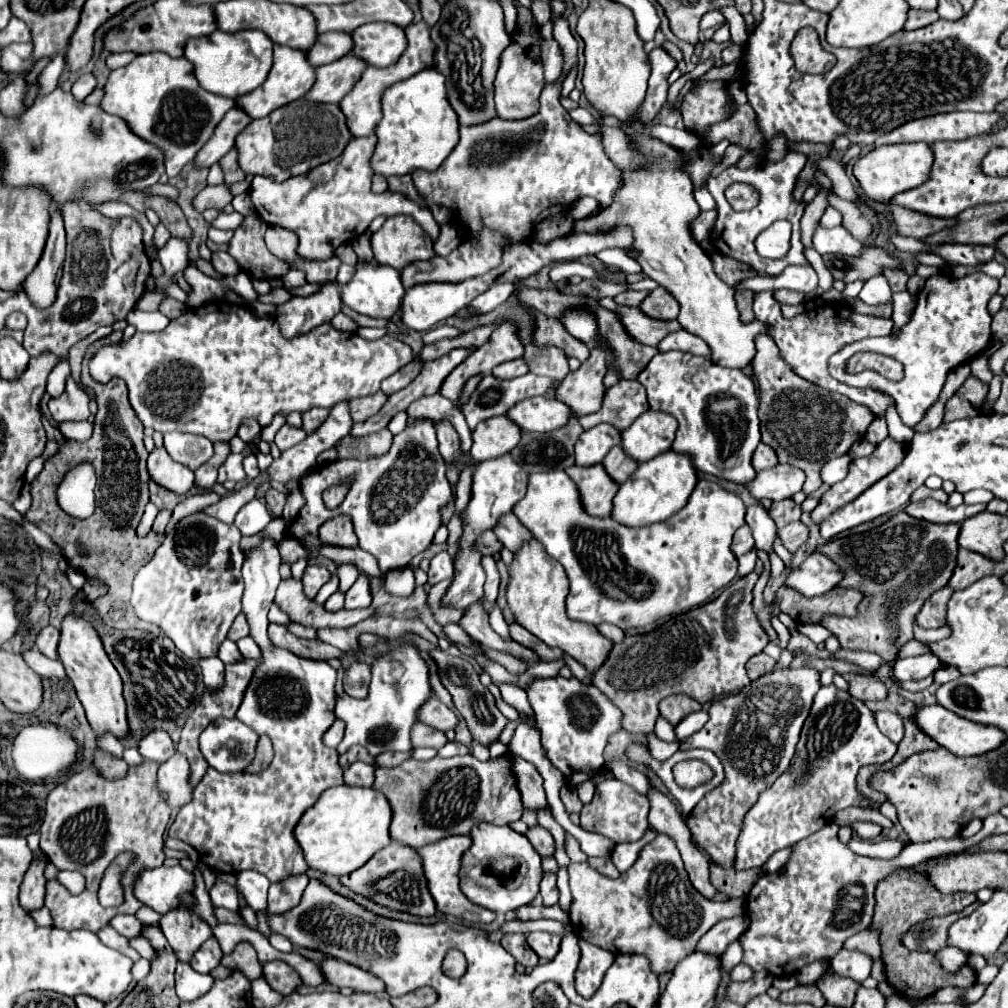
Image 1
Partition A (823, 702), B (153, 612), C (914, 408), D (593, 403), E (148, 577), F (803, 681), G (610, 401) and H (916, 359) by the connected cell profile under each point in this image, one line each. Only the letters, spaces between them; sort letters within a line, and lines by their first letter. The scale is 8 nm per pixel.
A
B E
C H
D
F
G

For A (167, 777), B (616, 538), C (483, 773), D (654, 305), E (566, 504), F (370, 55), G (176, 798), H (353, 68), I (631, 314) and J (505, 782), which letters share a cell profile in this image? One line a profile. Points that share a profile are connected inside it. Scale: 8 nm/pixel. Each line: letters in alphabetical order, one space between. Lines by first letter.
A G
B E
C J
D
F
H
I

